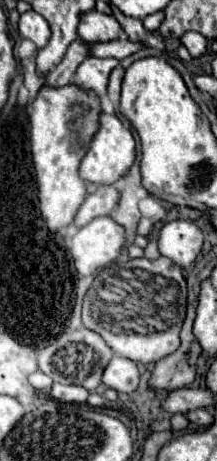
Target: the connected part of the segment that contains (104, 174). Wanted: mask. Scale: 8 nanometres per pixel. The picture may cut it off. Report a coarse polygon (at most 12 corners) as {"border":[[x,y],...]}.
{"border":[[115,115],[81,161],[81,179],[111,185],[135,163],[135,139]]}

